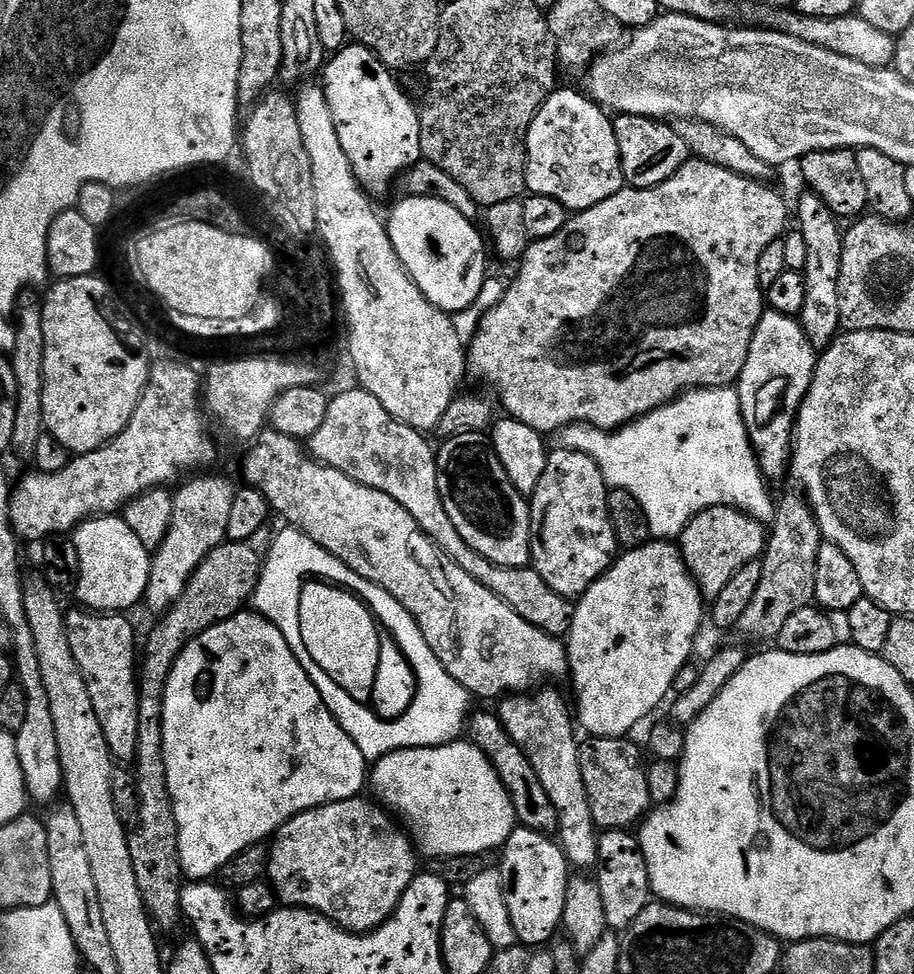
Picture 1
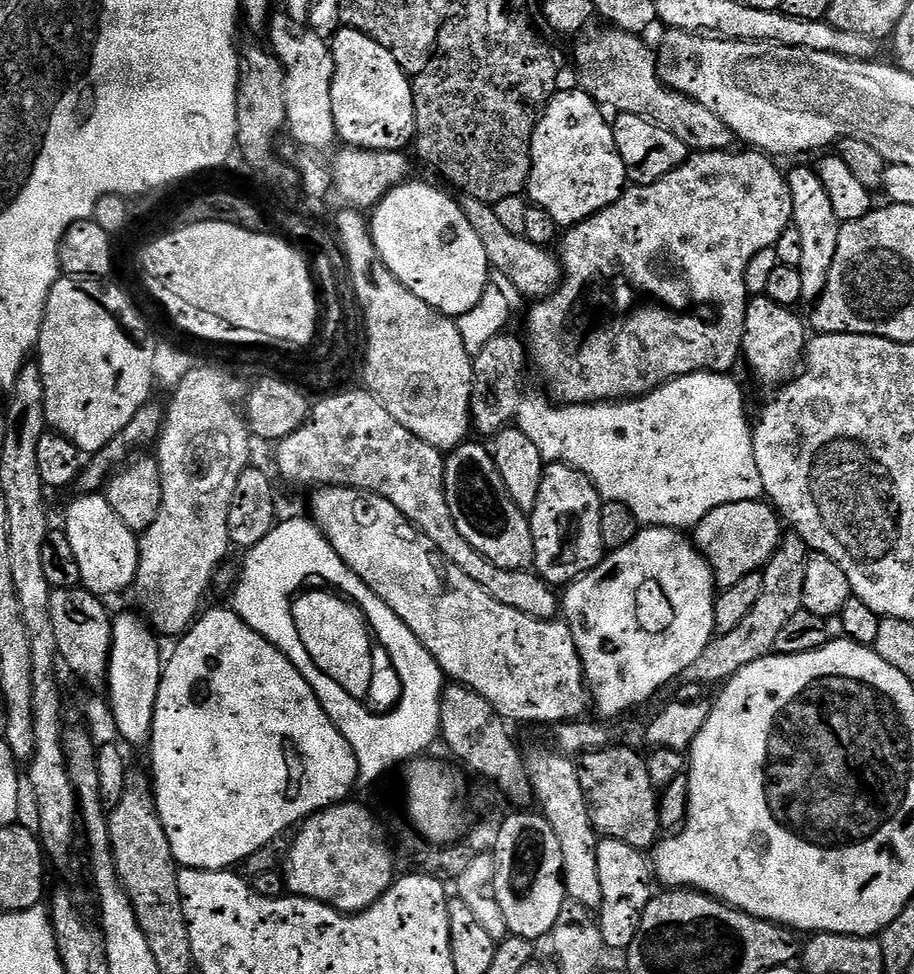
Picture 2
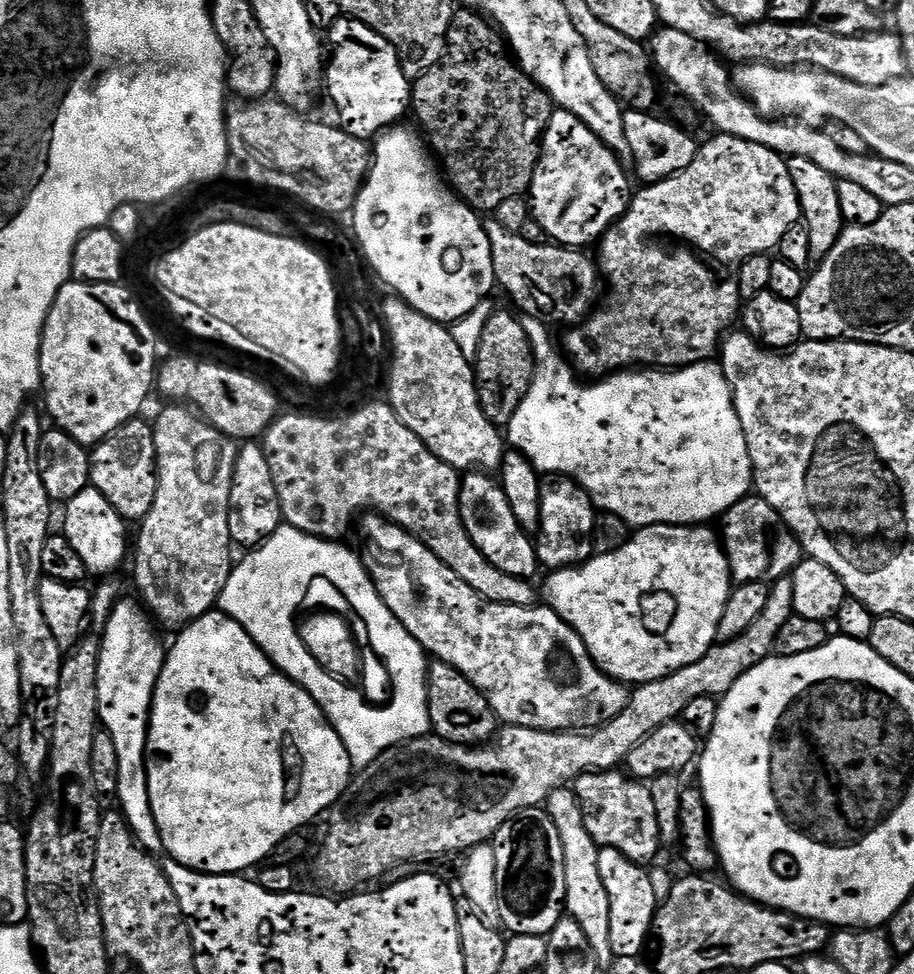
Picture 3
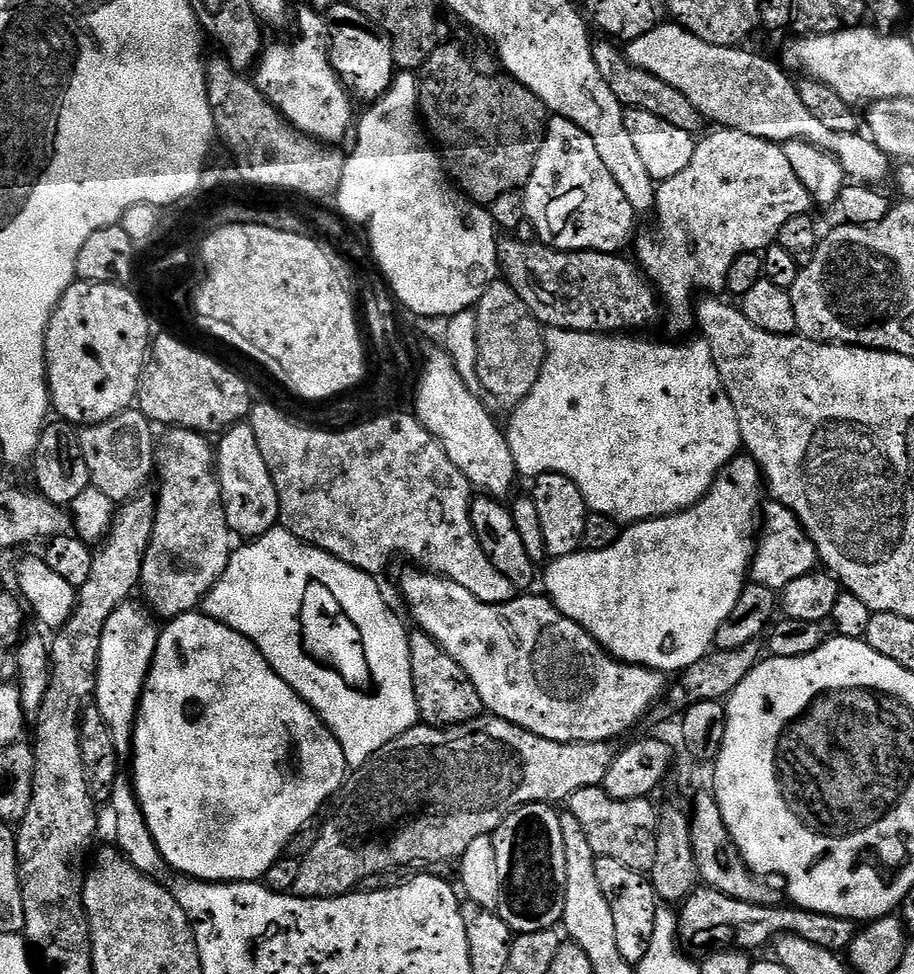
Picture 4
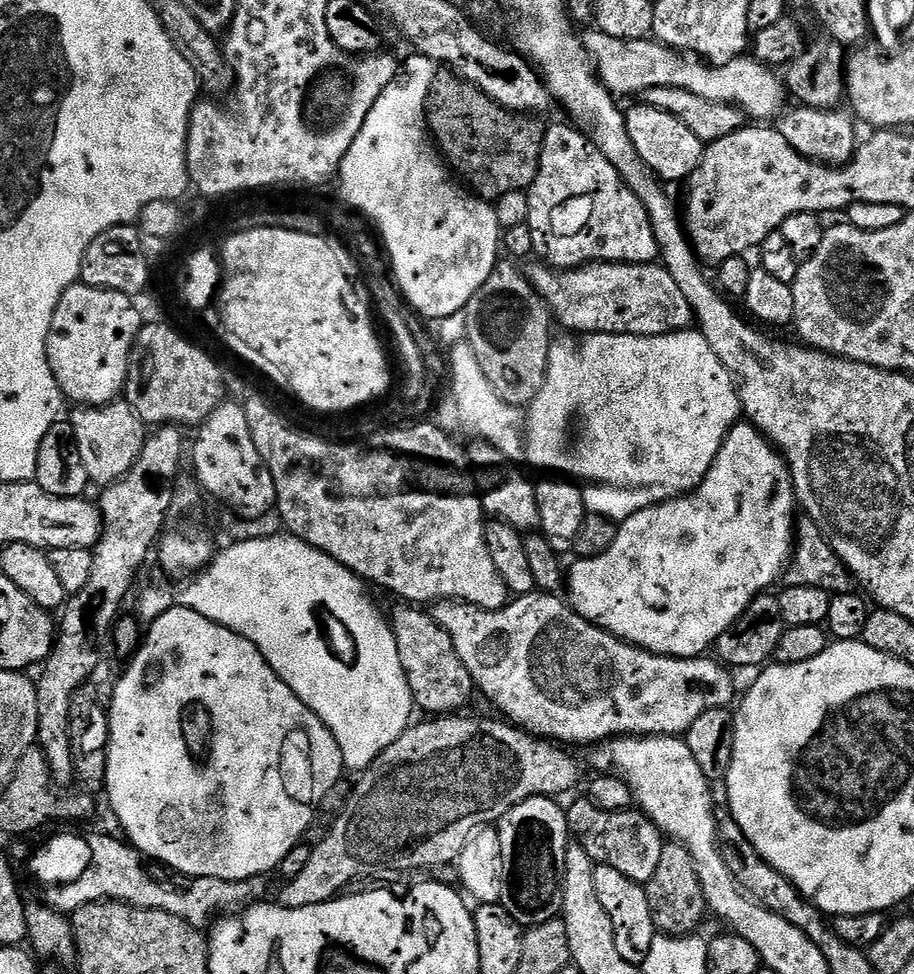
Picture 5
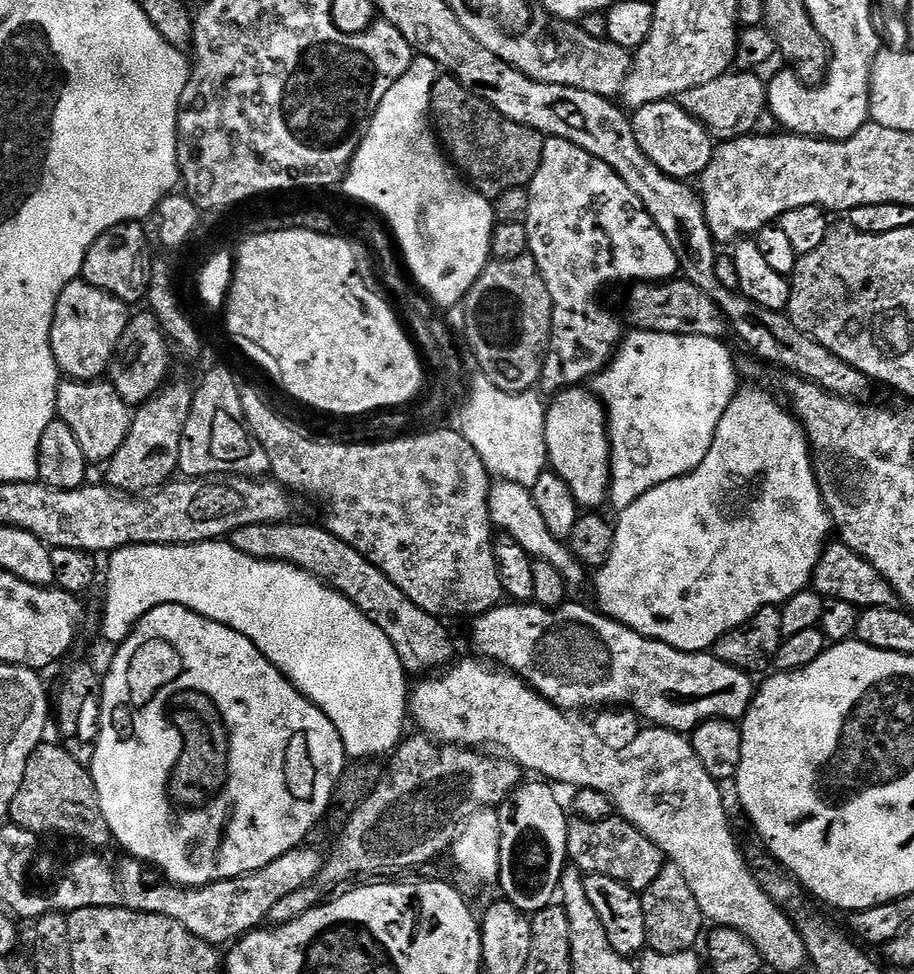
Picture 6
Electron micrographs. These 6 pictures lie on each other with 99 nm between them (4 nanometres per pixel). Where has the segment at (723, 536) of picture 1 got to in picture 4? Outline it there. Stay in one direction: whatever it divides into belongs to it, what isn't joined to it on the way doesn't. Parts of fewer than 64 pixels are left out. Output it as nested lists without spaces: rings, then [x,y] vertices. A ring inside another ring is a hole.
[[[769,499],[762,508],[762,527],[758,532],[756,552],[752,556],[750,569],[751,583],[766,586],[779,594],[783,588],[790,586],[797,578],[808,576],[817,571],[818,557],[814,542],[806,534],[802,522],[789,508],[778,501]]]

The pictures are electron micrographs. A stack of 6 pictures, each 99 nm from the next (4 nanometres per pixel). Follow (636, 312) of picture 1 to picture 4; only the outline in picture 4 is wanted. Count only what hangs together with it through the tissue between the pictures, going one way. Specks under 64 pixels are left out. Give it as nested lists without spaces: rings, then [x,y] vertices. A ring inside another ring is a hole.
[[[720,128],[719,130],[712,131],[716,132],[710,133],[705,140],[701,139],[697,143],[694,150],[694,158],[690,158],[690,166],[686,166],[686,170],[681,170],[679,174],[674,174],[674,178],[659,181],[656,190],[654,216],[660,219],[660,233],[657,236],[643,236],[643,234],[640,234],[634,240],[634,249],[636,248],[637,256],[635,256],[635,259],[638,261],[644,275],[658,289],[658,295],[663,307],[666,309],[666,320],[668,316],[668,328],[676,335],[673,336],[676,338],[687,337],[684,335],[690,330],[693,331],[694,299],[692,300],[692,295],[695,292],[704,292],[700,294],[723,293],[726,289],[726,274],[730,274],[730,266],[734,266],[734,262],[743,252],[763,253],[764,249],[770,247],[771,244],[777,243],[782,226],[786,226],[786,222],[790,222],[790,218],[807,216],[814,208],[806,186],[802,186],[798,174],[794,174],[794,169],[790,167],[790,162],[786,159],[786,154],[781,145],[769,140],[763,140],[762,138],[754,138],[754,134],[742,134],[742,130],[734,130],[733,128]]]

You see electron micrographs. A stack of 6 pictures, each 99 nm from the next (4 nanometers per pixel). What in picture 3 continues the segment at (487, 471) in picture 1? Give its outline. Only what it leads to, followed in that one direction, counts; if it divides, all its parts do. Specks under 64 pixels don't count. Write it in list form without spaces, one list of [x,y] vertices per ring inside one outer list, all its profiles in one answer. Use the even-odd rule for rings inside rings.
[[[468,470],[460,477],[460,493],[458,494],[462,526],[466,526],[466,534],[486,554],[486,558],[502,574],[510,574],[519,580],[531,581],[538,569],[536,545],[533,537],[518,526],[518,518],[514,518],[514,510],[510,510],[510,502],[506,502],[506,494],[502,494],[502,486],[495,475],[484,470]]]

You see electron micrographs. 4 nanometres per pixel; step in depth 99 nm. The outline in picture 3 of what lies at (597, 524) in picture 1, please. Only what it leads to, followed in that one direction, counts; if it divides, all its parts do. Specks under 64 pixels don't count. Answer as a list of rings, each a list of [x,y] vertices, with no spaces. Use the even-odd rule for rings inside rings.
[[[549,475],[541,483],[542,514],[536,545],[536,559],[545,569],[575,568],[594,555],[592,535],[596,525],[597,509],[586,489],[568,476]]]

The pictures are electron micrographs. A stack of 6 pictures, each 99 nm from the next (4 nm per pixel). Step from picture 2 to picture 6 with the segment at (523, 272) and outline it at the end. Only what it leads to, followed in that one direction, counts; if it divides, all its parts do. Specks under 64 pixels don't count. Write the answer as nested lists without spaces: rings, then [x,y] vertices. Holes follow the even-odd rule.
[[[673,278],[667,282],[636,282],[631,285],[630,291],[632,293],[628,296],[626,320],[633,329],[715,340],[724,340],[729,335],[728,320],[714,302],[714,298],[698,290],[698,286],[694,286],[694,282],[686,278]]]

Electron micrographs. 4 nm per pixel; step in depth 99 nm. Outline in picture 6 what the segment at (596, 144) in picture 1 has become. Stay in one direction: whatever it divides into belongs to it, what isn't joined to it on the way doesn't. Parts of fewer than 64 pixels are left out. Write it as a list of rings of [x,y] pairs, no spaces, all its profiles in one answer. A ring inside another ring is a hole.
[[[550,136],[545,139],[542,162],[527,190],[530,210],[523,224],[528,231],[528,255],[538,262],[542,282],[546,282],[552,299],[552,337],[539,387],[545,393],[555,394],[583,385],[603,372],[626,335],[625,321],[621,317],[620,321],[610,309],[604,308],[602,301],[596,300],[604,288],[611,284],[667,282],[680,272],[680,263],[678,254],[674,254],[670,242],[666,242],[662,230],[658,230],[654,218],[650,218],[642,206],[638,194],[634,194],[606,162],[594,158],[594,154],[586,154],[586,150],[574,146],[574,142],[566,142],[566,138]]]

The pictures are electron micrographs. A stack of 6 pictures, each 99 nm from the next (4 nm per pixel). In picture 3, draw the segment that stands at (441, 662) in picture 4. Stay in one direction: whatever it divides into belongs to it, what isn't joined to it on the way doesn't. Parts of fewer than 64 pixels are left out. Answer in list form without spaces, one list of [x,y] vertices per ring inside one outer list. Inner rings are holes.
[[[432,662],[428,665],[428,709],[432,732],[455,744],[487,744],[498,731],[498,721],[490,702],[454,666]]]

